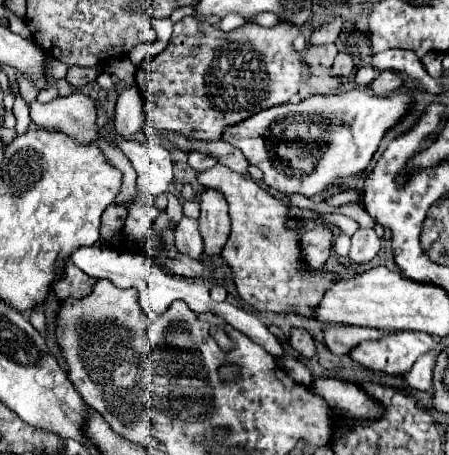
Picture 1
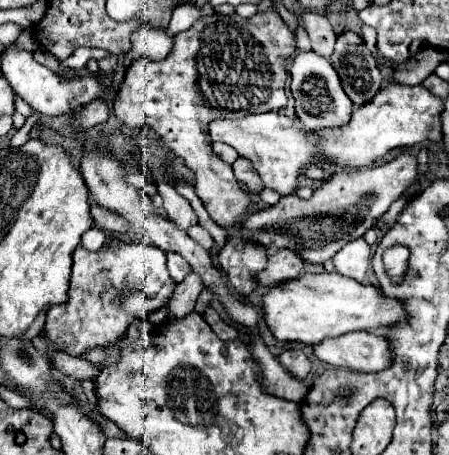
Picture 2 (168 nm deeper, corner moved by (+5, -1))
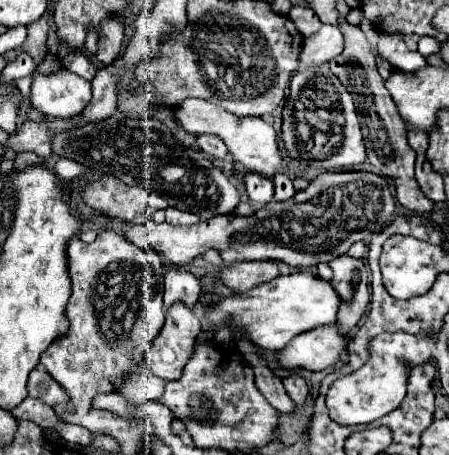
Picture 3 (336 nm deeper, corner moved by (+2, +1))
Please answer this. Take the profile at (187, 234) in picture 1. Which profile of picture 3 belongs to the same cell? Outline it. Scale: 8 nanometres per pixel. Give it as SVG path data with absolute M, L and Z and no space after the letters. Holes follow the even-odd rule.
M168 269L164 273L164 305L172 307L176 299L188 303L194 307L200 297L200 283L196 281L194 275L190 275L186 269Z

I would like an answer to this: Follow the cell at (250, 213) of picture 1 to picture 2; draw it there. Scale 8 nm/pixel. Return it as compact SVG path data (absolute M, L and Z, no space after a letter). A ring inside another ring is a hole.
M277 11L257 13L249 19L231 15L231 21L229 17L219 19L219 15L201 17L191 29L181 31L173 37L173 49L165 59L135 61L127 69L125 81L119 87L115 103L113 103L117 119L121 119L131 129L141 129L141 127L153 129L159 135L159 143L167 147L169 151L173 151L177 157L181 157L185 165L193 171L195 175L193 189L197 197L203 201L211 219L231 233L227 247L219 251L219 265L223 273L227 275L231 287L243 297L249 297L259 287L259 281L255 275L261 273L261 269L265 269L269 259L269 249L265 249L265 245L257 245L255 241L245 241L241 237L239 223L251 211L253 201L251 201L251 195L245 189L241 189L239 181L233 175L231 165L227 165L225 161L221 161L219 157L211 153L211 137L209 137L207 125L209 121L221 119L221 117L239 119L249 113L279 111L281 107L285 107L287 105L287 93L285 93L287 69L281 65L281 57L291 57L295 49L297 49L295 37Z

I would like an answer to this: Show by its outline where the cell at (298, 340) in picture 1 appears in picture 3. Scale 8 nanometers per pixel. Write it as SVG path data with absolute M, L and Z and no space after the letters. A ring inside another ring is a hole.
M298 375L290 377L290 379L284 379L284 387L286 387L286 393L290 395L290 399L294 401L294 405L302 407L306 403L306 397L308 397L308 385L304 379L300 379Z

